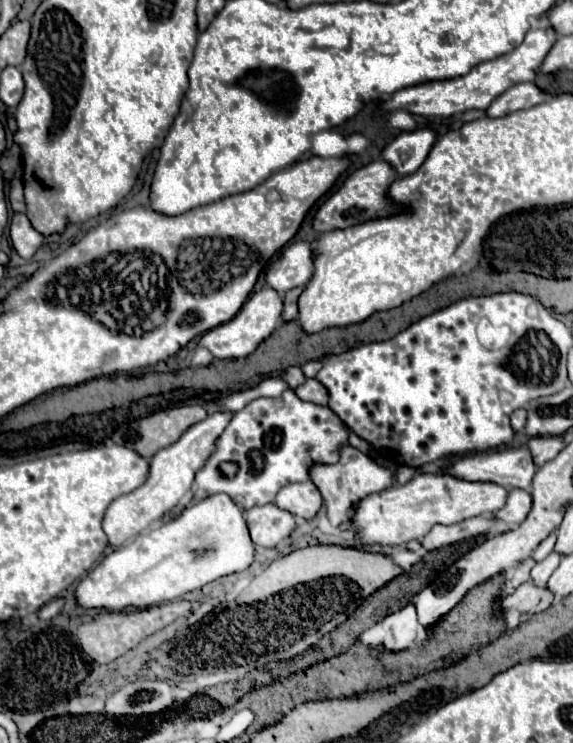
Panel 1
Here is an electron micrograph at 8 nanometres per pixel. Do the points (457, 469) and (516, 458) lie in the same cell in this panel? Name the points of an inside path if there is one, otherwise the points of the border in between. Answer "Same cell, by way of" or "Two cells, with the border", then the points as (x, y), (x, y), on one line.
Same cell, by way of (487, 466)

